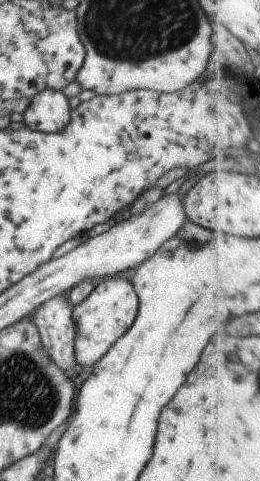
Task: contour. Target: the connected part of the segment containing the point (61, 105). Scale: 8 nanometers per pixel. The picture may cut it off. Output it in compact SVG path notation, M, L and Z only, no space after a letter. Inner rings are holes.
M43 88L30 98L30 107L21 115L24 125L33 131L59 133L69 123L71 110L61 90Z

